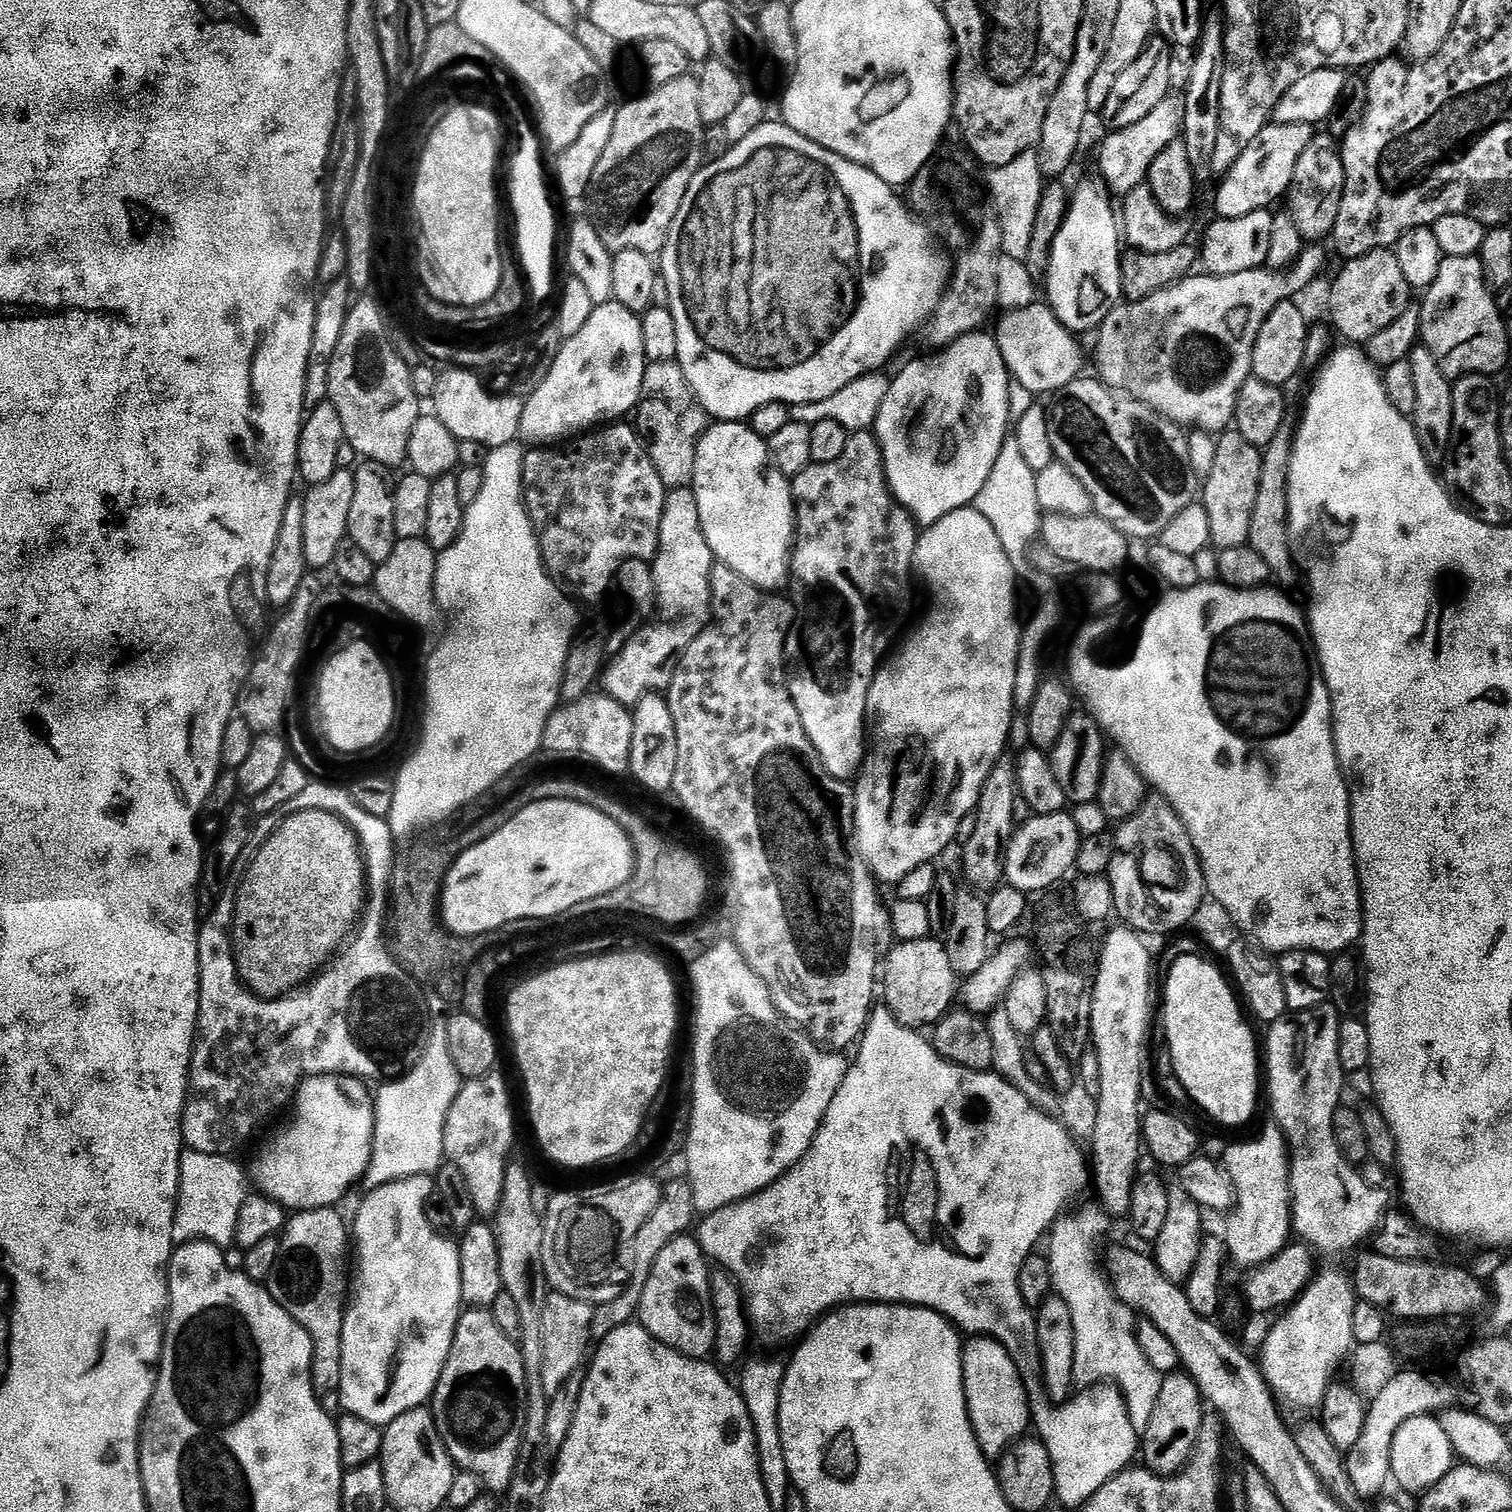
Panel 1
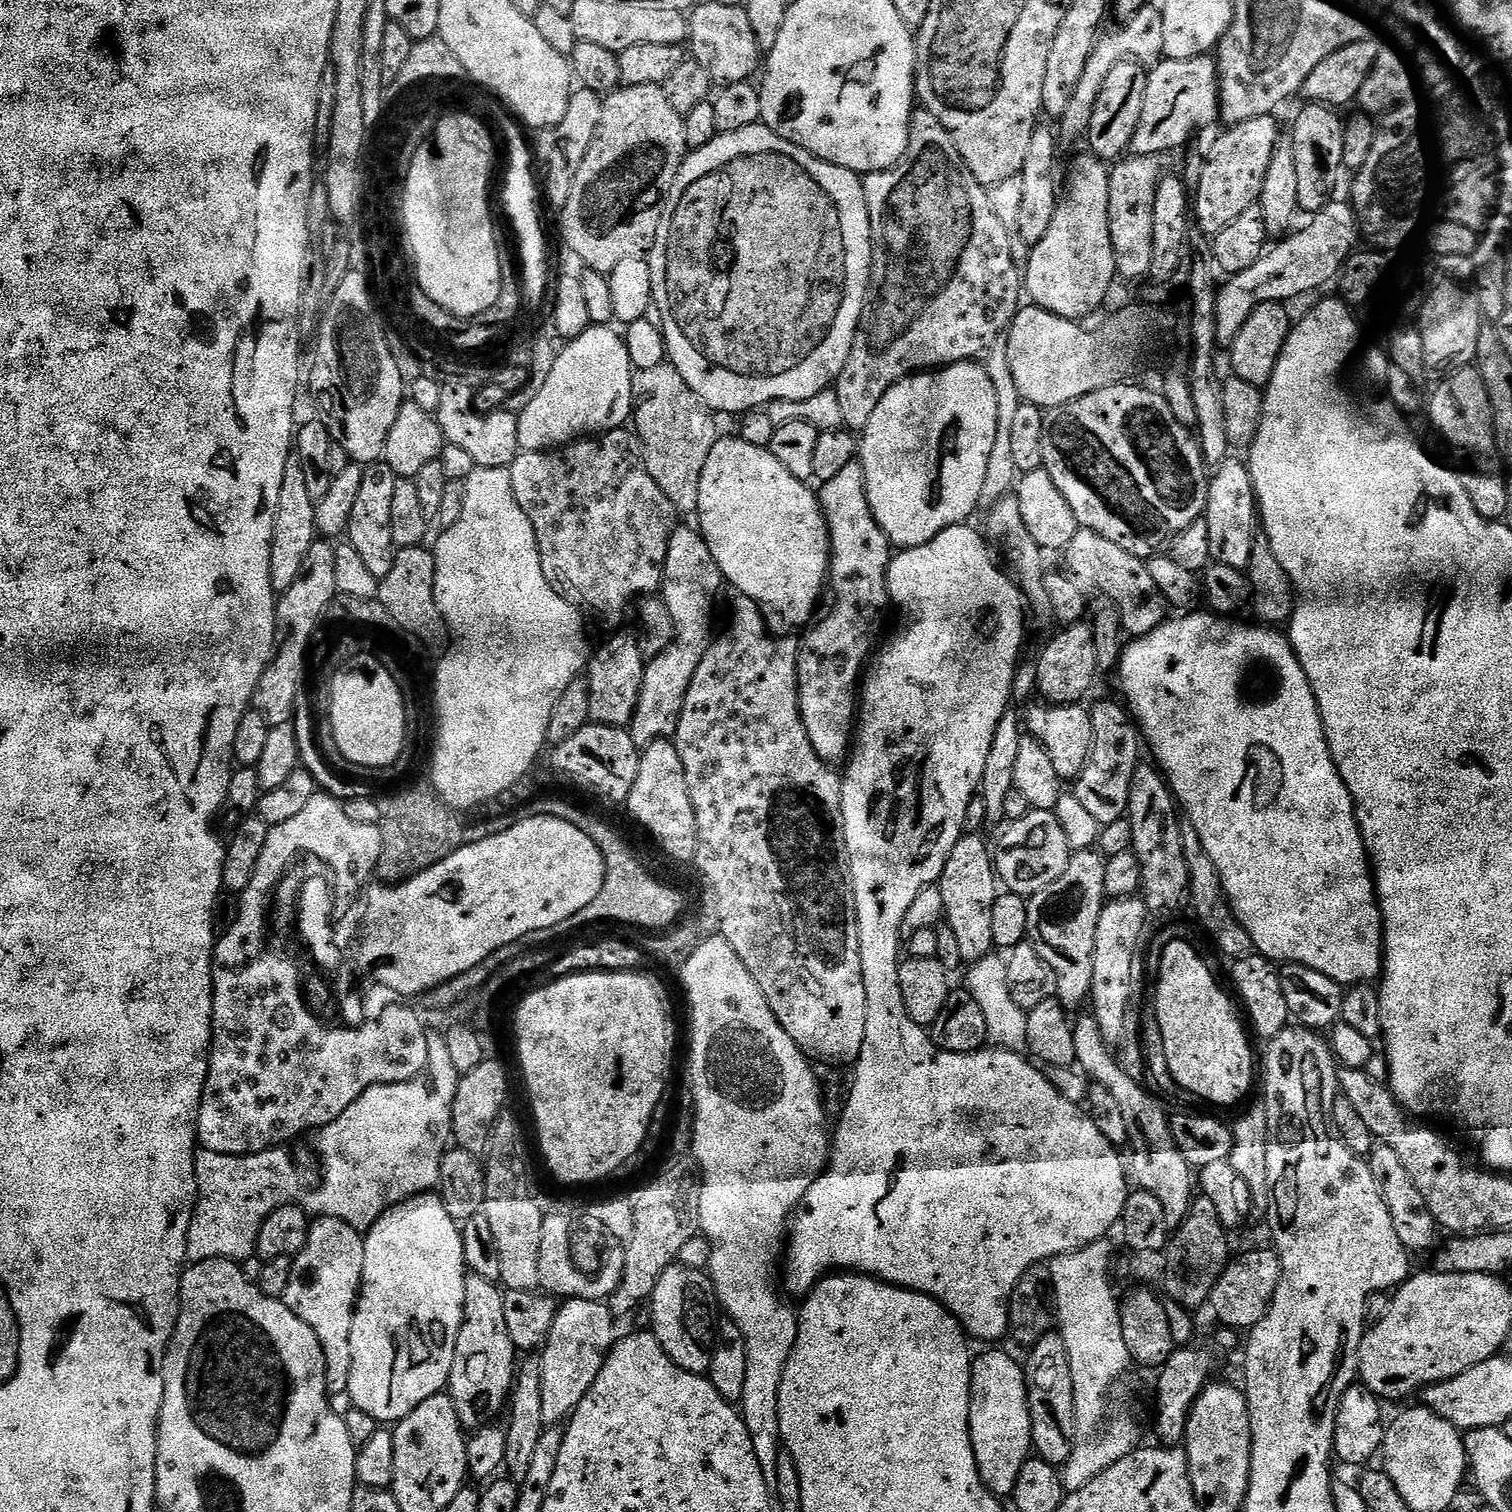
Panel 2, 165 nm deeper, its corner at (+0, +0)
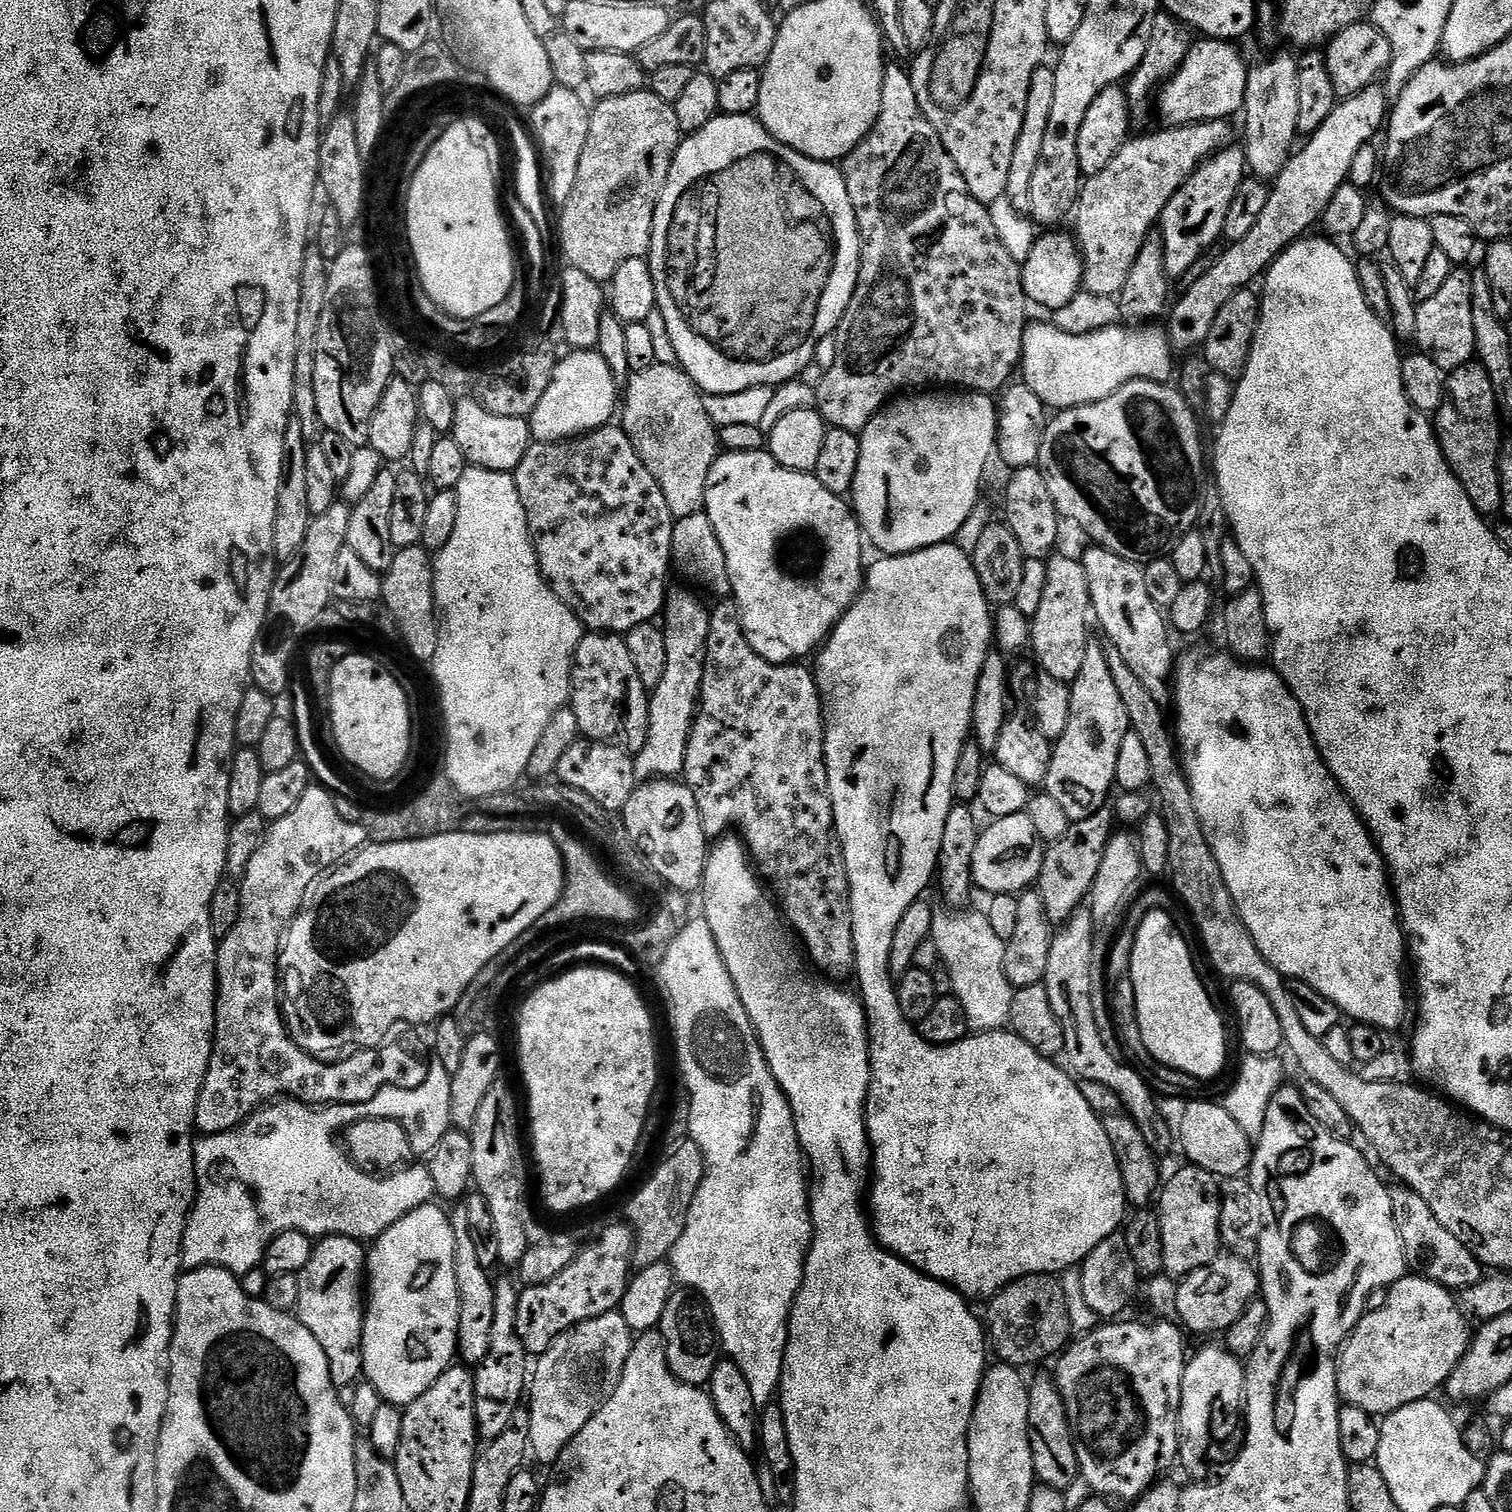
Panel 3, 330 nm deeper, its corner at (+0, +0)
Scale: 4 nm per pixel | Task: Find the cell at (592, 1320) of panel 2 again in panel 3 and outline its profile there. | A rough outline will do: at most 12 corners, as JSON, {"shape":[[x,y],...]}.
{"shape":[[619,1311],[535,1361],[528,1447],[556,1459],[614,1394],[634,1333]]}

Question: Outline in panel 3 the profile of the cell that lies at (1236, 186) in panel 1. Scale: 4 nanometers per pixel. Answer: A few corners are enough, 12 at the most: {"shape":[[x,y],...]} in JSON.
{"shape":[[1244,150],[1209,156],[1158,221],[1164,273],[1184,276],[1224,235]]}

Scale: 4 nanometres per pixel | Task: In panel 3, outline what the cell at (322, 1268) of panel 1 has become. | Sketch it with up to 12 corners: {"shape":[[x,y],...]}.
{"shape":[[323,1237],[295,1315],[338,1390],[364,1374],[366,1248]]}

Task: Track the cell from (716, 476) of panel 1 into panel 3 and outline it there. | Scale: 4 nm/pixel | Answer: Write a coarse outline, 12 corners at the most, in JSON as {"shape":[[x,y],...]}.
{"shape":[[725,451],[704,512],[744,637],[811,657],[866,584],[849,501]]}

